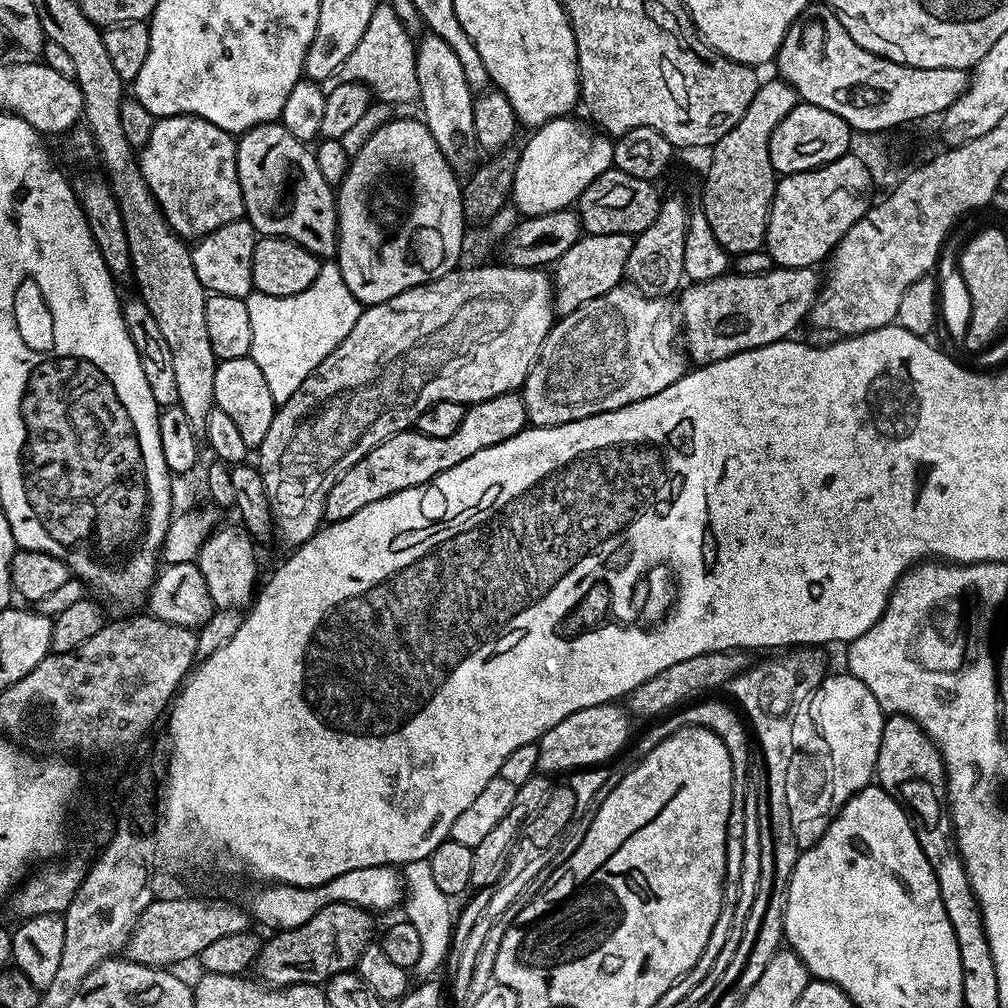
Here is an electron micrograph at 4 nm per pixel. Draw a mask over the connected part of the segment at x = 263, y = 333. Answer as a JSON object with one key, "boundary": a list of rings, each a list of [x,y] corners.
{"boundary":[[[324,262],[320,265],[320,273],[314,279],[312,285],[306,287],[301,293],[293,294],[290,297],[271,297],[269,294],[262,294],[252,291],[246,298],[250,310],[250,334],[252,335],[252,351],[250,353],[253,362],[262,370],[266,378],[266,386],[270,386],[270,398],[274,398],[277,406],[284,404],[306,382],[308,375],[314,371],[327,356],[340,345],[342,338],[354,330],[354,322],[358,322],[362,305],[354,294],[350,294],[350,286],[340,273],[339,263]]]}

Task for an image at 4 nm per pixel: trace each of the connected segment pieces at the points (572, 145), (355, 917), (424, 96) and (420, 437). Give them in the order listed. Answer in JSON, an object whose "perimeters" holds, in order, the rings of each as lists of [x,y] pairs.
{"perimeters":[[[[560,117],[544,123],[521,147],[510,198],[523,217],[571,207],[594,178],[613,167],[613,139],[595,125],[573,118]]],[[[328,904],[318,910],[310,922],[277,931],[277,936],[265,939],[260,946],[260,957],[254,965],[255,971],[260,971],[259,979],[268,986],[323,985],[339,972],[355,969],[362,950],[373,939],[372,920],[373,913],[367,908],[356,904]]],[[[431,32],[425,36],[417,43],[415,60],[417,82],[421,92],[420,114],[450,167],[464,176],[471,173],[480,160],[480,149],[474,130],[475,95],[466,82],[466,74],[463,73],[454,50]]],[[[514,391],[471,405],[465,411],[462,426],[458,426],[450,438],[430,438],[415,430],[394,434],[367,452],[354,466],[350,466],[350,470],[346,470],[346,474],[342,474],[342,478],[338,478],[338,482],[334,482],[330,494],[326,494],[324,520],[331,522],[350,518],[350,514],[358,514],[358,510],[362,510],[362,506],[370,506],[370,502],[378,502],[390,494],[430,482],[438,474],[450,470],[450,466],[458,466],[458,462],[470,458],[470,454],[478,454],[478,450],[486,446],[498,446],[498,442],[514,438],[514,434],[527,424],[523,395]]]]}

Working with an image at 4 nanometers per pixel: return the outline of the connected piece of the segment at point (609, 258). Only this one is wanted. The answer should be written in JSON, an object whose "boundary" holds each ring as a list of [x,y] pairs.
{"boundary":[[[626,234],[581,235],[580,240],[574,242],[574,246],[570,246],[570,250],[566,250],[566,254],[562,254],[562,258],[557,260],[554,265],[555,311],[560,316],[569,316],[574,310],[578,310],[578,306],[582,306],[586,302],[606,294],[611,288],[617,287],[625,279],[626,264],[630,257],[632,244],[633,237]]]}

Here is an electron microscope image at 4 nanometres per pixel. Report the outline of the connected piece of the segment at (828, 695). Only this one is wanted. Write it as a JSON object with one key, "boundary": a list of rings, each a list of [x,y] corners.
{"boundary":[[[825,675],[820,687],[808,698],[806,716],[808,712],[808,737],[798,744],[798,751],[810,754],[810,760],[838,756],[836,764],[836,804],[826,816],[814,818],[812,822],[798,820],[794,827],[794,838],[797,849],[803,850],[814,846],[822,838],[830,822],[840,813],[841,806],[856,792],[873,783],[878,762],[878,750],[882,746],[882,730],[886,713],[880,707],[878,698],[870,694],[870,690],[857,676]]]}

